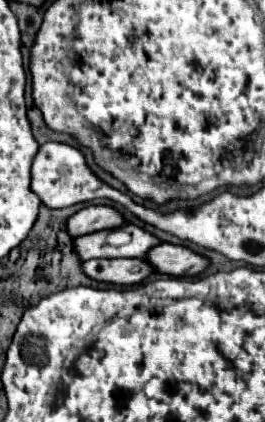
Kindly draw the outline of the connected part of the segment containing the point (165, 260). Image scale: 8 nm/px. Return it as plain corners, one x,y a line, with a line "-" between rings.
177,244
155,246
153,250
149,250
147,260
157,272
171,276
197,276
209,266
209,260
205,256

